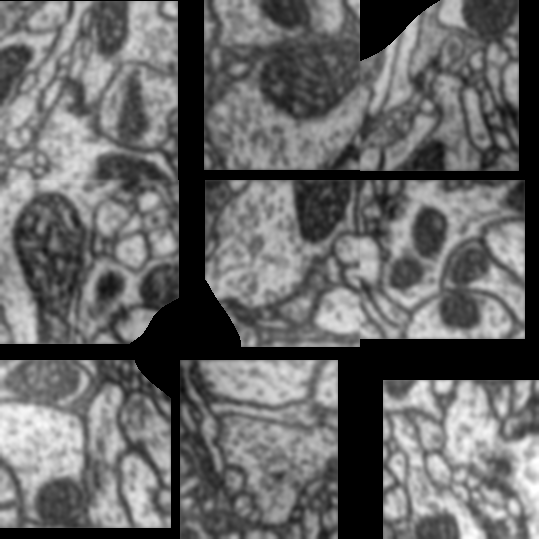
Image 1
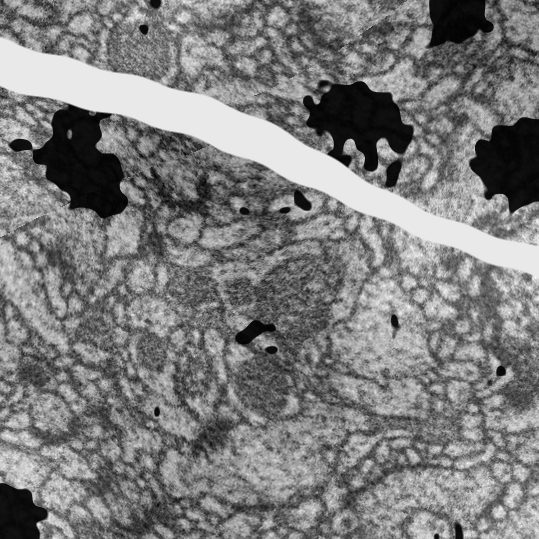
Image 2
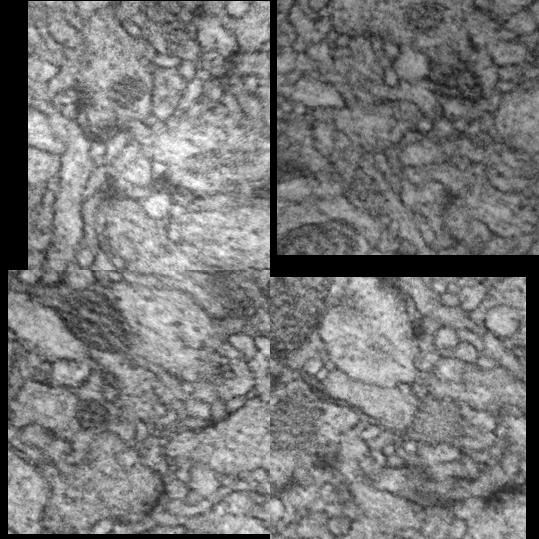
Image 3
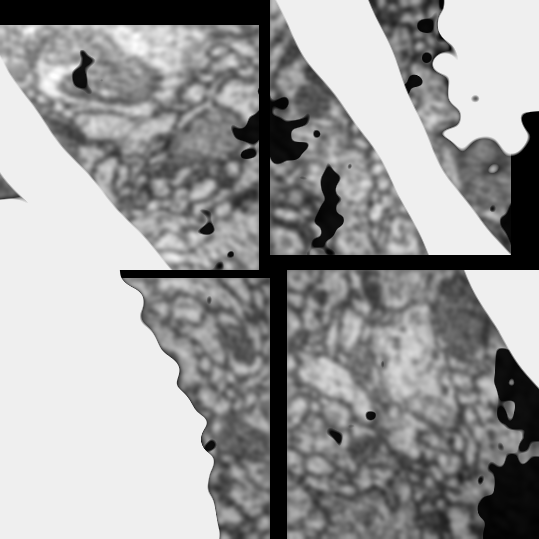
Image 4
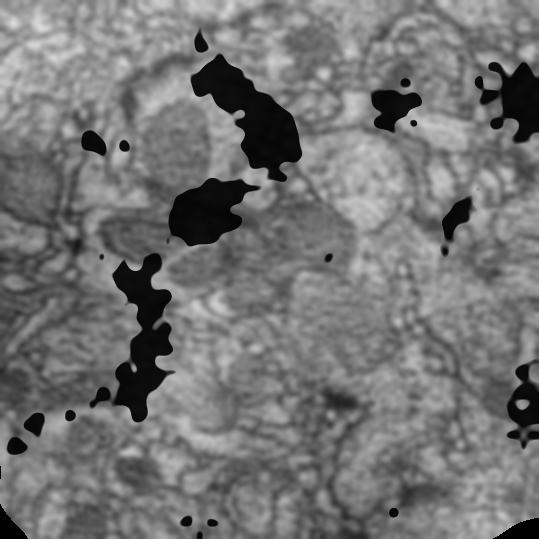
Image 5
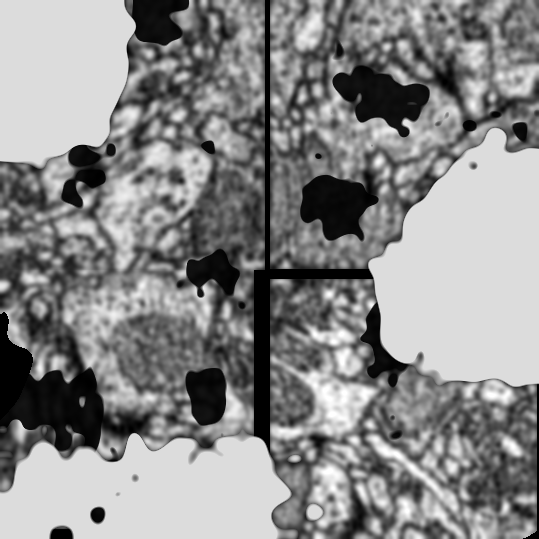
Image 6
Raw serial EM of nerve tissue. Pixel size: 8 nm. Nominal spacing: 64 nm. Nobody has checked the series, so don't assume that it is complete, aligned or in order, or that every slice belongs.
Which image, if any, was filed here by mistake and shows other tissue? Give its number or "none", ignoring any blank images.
1

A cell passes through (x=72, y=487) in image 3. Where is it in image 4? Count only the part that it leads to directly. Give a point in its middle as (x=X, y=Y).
(x=354, y=529)

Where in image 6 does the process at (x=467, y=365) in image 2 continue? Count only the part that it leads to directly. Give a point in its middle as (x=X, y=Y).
(x=332, y=499)

